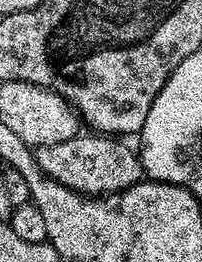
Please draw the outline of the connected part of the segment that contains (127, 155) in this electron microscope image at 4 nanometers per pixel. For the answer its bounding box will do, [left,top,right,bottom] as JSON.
[35,134,144,198]

